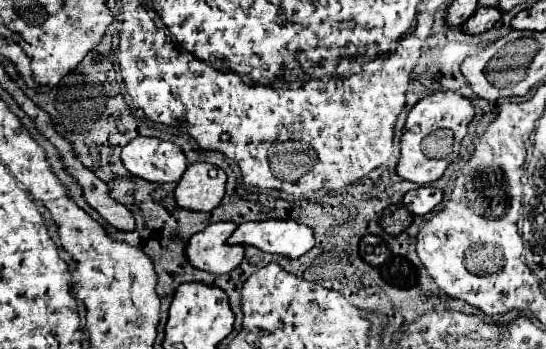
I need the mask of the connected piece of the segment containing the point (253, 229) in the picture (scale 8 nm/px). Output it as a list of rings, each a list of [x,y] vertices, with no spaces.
[[[264,220],[240,224],[228,238],[228,244],[254,246],[262,252],[294,260],[314,246],[314,236],[312,228],[294,220]]]

